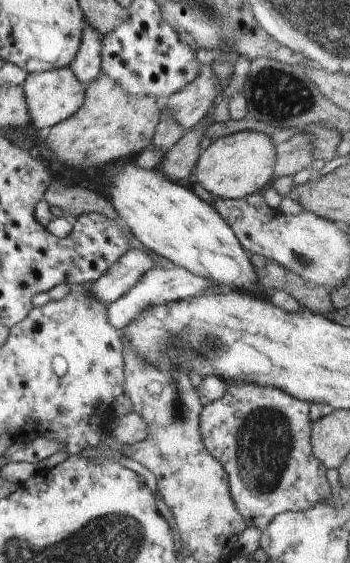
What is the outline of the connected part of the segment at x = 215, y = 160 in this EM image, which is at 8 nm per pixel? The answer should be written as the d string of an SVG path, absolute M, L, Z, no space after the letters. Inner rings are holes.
M241 131L214 139L201 152L193 173L197 184L212 197L222 199L244 199L261 192L272 183L275 166L275 146L270 138L258 132Z

